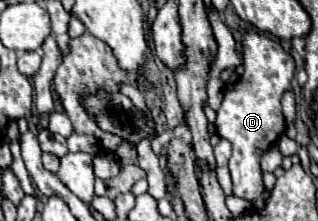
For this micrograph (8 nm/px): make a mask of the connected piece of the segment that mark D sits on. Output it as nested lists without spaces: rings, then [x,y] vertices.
[[[250,32],[242,38],[244,44],[244,74],[236,82],[234,90],[226,90],[222,106],[216,118],[216,132],[220,138],[232,142],[232,156],[228,162],[234,196],[256,200],[264,192],[260,156],[276,144],[280,134],[286,130],[286,120],[282,116],[280,98],[290,88],[294,78],[294,58],[274,40],[264,34]]]

